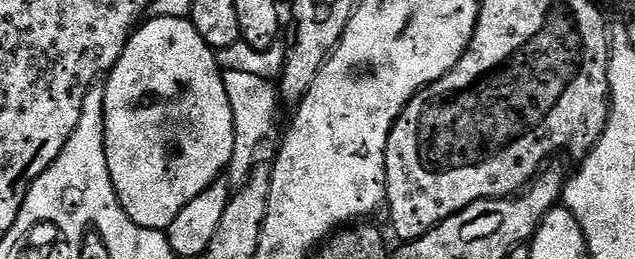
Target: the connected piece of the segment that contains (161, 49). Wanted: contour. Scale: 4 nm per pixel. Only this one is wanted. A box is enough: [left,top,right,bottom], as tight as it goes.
[104,17,234,232]

